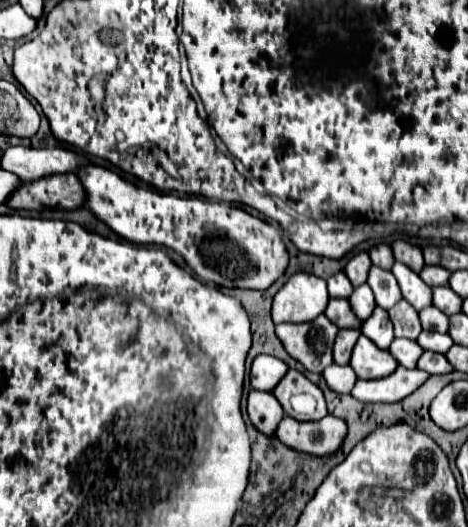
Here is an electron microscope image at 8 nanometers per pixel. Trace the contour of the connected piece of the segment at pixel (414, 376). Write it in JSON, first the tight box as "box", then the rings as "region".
{"box":[352,366,430,402],"region":[[[398,366],[390,376],[380,380],[358,380],[352,396],[362,402],[400,402],[402,398],[410,396],[414,390],[418,390],[430,374],[424,370],[408,370],[404,366]]]}

